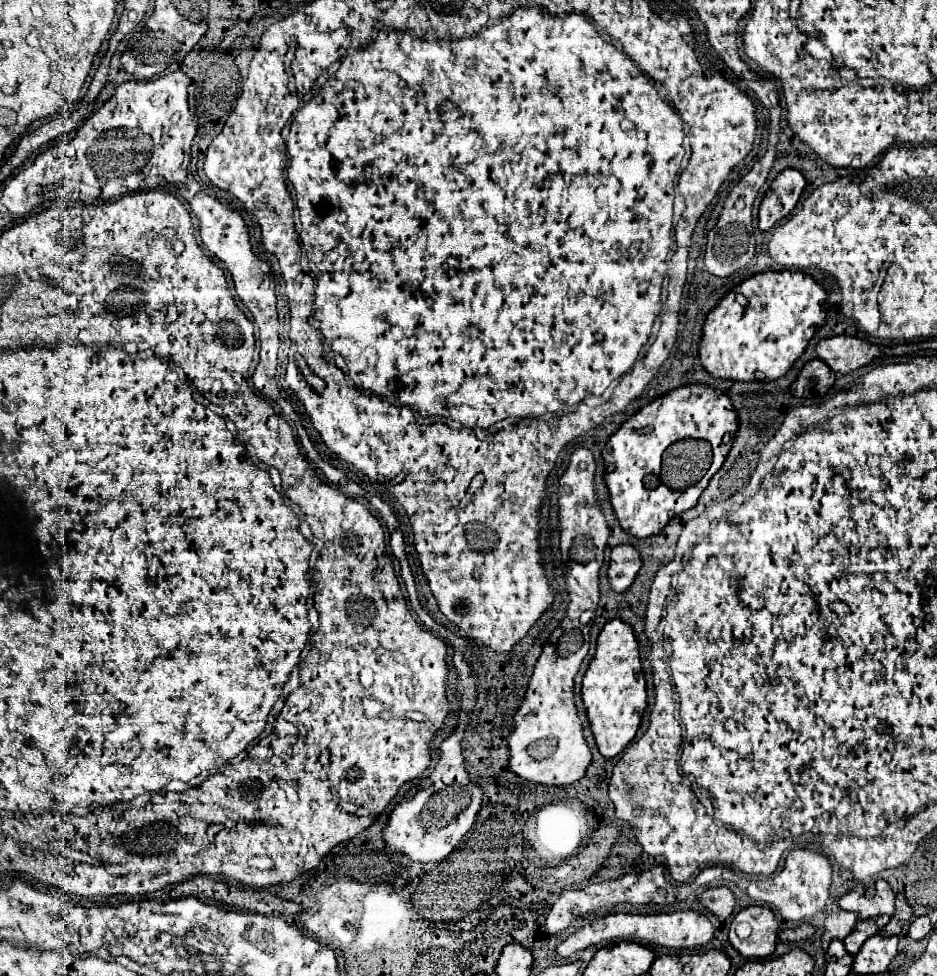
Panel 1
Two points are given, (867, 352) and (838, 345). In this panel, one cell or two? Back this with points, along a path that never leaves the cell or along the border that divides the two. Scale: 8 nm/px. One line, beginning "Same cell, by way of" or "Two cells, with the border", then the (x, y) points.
Same cell, by way of (850, 354)

